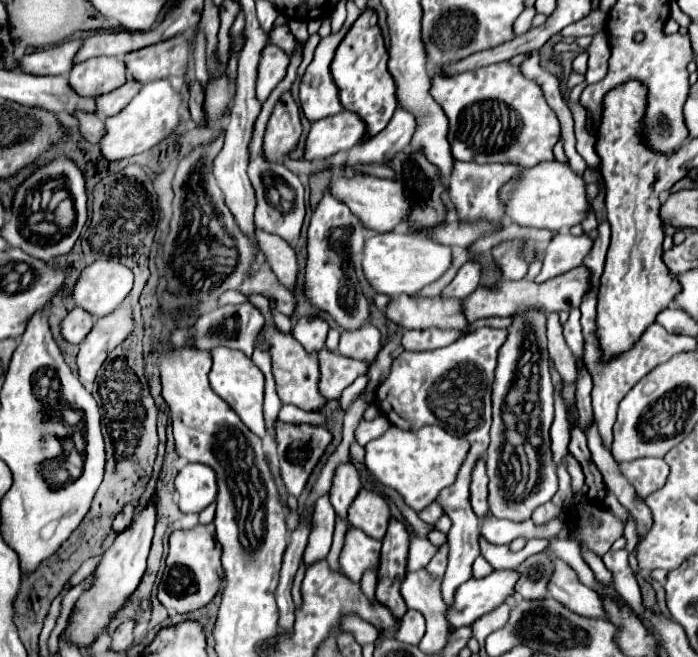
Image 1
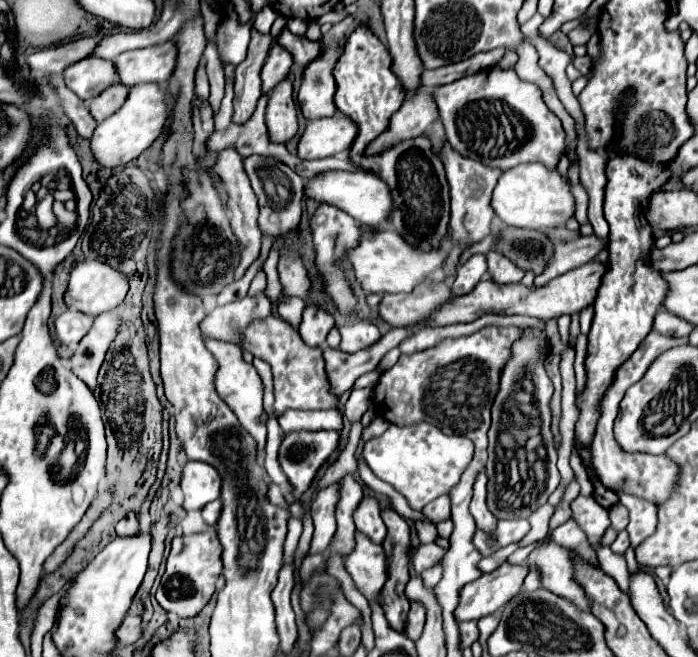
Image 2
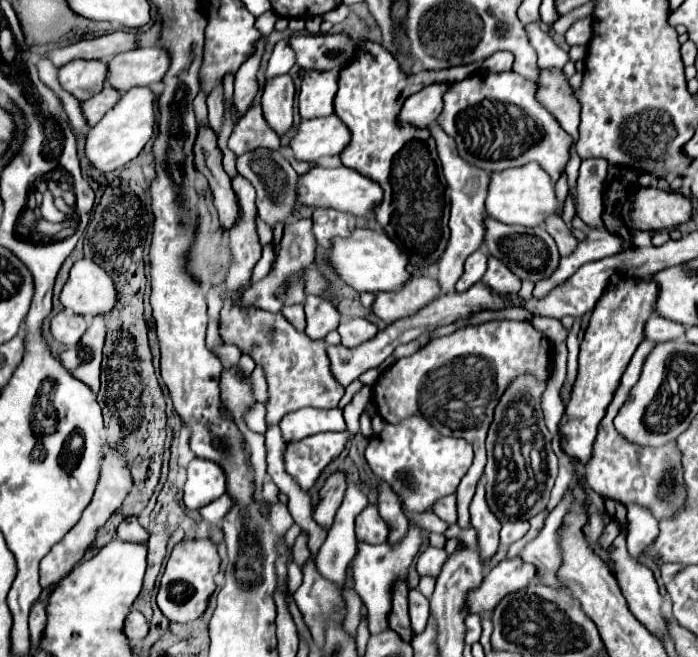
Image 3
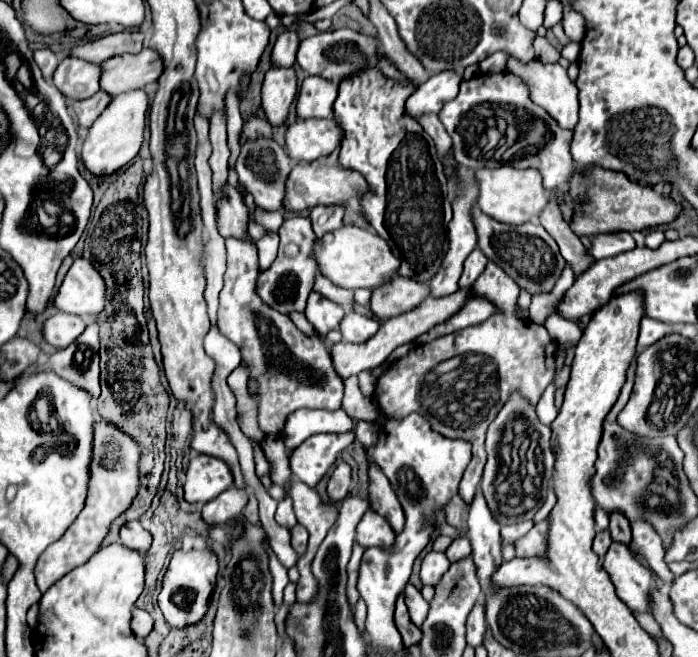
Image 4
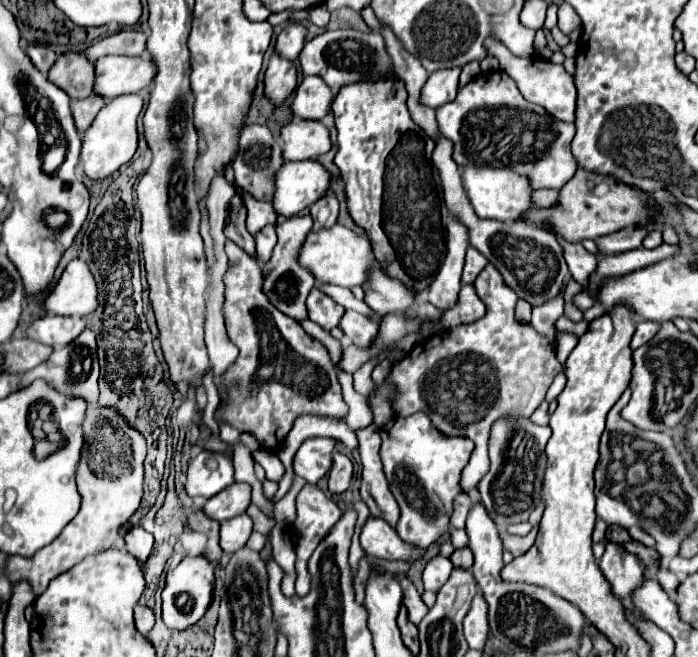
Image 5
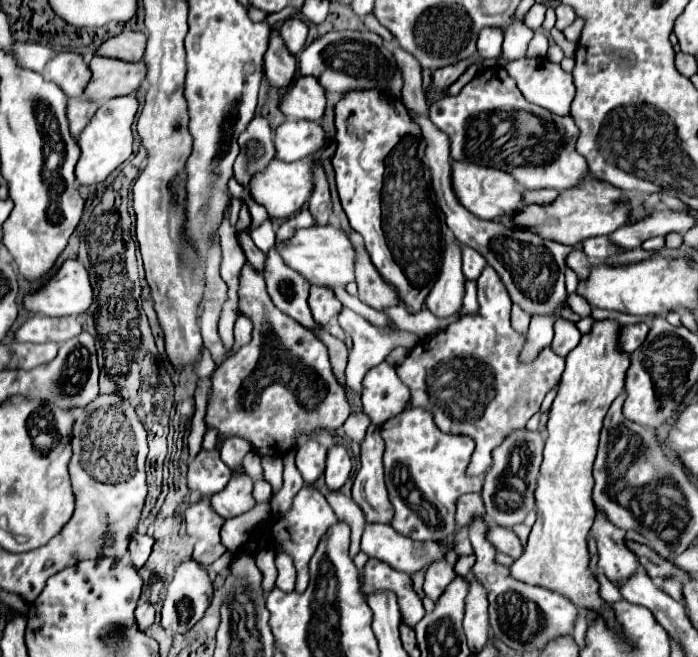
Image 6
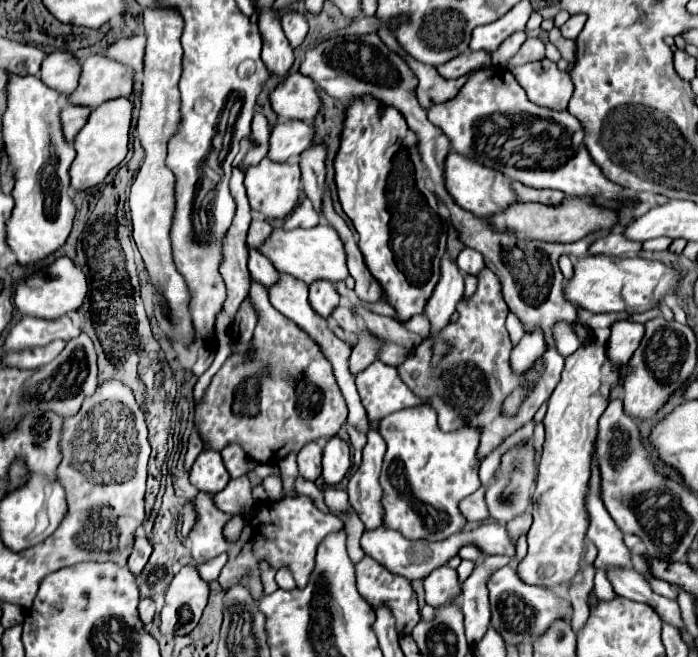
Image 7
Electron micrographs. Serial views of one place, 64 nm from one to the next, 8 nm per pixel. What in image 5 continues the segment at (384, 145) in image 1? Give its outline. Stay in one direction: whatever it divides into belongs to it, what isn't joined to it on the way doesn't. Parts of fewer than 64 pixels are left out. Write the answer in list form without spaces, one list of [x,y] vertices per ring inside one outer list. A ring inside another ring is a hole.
[[[460,68],[432,72],[422,88],[422,104],[438,108],[440,104],[452,102],[452,98],[458,93],[459,76]]]

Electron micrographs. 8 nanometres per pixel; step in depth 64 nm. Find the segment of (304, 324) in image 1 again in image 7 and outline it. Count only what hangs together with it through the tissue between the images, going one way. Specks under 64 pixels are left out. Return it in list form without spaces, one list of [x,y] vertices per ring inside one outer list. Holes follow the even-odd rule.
[[[316,280],[310,284],[310,304],[320,316],[328,318],[332,314],[332,310],[338,306],[338,298],[340,296],[332,282]]]

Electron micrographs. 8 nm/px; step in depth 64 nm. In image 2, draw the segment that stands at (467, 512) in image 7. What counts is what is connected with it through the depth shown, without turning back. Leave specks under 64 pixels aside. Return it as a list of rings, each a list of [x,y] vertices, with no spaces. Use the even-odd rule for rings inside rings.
[[[444,494],[436,500],[432,500],[426,508],[424,514],[432,520],[432,522],[442,522],[442,520],[450,520],[450,496]]]

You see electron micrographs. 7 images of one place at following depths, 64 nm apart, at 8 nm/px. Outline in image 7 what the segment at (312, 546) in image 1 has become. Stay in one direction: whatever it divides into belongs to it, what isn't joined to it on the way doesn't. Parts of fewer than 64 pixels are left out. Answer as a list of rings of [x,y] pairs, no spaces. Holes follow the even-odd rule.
[[[332,436],[322,454],[322,478],[326,484],[338,484],[350,468],[350,446],[340,436]]]

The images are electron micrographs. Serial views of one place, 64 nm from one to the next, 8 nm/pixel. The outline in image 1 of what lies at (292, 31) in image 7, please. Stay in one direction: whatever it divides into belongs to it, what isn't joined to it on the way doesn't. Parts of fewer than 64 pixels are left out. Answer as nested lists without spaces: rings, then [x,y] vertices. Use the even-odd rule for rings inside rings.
[[[268,44],[264,48],[264,58],[260,60],[258,68],[258,100],[264,102],[266,96],[276,88],[276,84],[286,76],[286,68],[290,64],[290,56],[276,48],[274,44]]]

